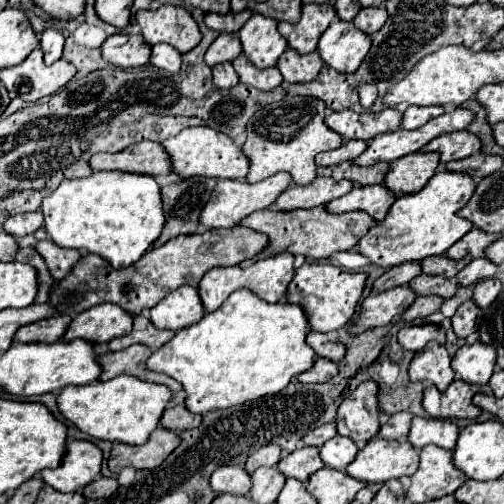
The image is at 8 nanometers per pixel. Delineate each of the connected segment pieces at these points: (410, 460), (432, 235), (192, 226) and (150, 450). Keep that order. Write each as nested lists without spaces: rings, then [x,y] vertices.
[[[372,439],[364,449],[358,451],[356,459],[346,465],[346,473],[364,483],[386,483],[388,479],[398,479],[402,475],[412,475],[418,469],[418,449],[412,449],[406,439]]]
[[[448,169],[438,171],[422,191],[396,199],[386,219],[360,239],[358,253],[370,257],[370,261],[380,267],[400,265],[404,261],[420,261],[428,255],[446,253],[448,247],[452,247],[472,229],[472,223],[464,217],[458,217],[456,213],[468,203],[474,191],[476,183],[472,175]]]
[[[186,177],[162,187],[162,203],[166,225],[154,247],[164,245],[176,235],[190,235],[198,229],[198,217],[208,203],[216,177]]]
[[[158,425],[152,437],[144,445],[114,443],[108,465],[114,473],[120,473],[120,469],[128,465],[136,469],[152,469],[152,467],[158,467],[178,445],[180,445],[178,433]]]

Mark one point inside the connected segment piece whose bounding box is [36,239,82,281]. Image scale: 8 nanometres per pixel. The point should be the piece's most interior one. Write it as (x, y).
(60, 261)

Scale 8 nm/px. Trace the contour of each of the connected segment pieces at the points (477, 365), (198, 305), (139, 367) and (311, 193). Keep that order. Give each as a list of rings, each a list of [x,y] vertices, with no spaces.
[[[480,341],[460,347],[452,357],[452,369],[456,373],[456,379],[476,385],[488,383],[490,375],[494,373],[494,365],[496,353],[492,353],[488,345],[480,345]]]
[[[182,285],[180,289],[168,293],[156,307],[150,311],[150,321],[158,329],[184,329],[198,323],[204,317],[204,305],[196,287]]]
[[[132,345],[124,351],[118,351],[118,353],[112,353],[108,351],[106,355],[100,357],[100,363],[104,367],[104,373],[100,375],[100,381],[108,381],[116,375],[134,375],[142,381],[150,381],[150,383],[164,383],[170,387],[170,391],[180,391],[182,385],[178,381],[174,381],[172,377],[164,375],[164,373],[156,373],[156,371],[150,371],[146,367],[146,361],[148,357],[152,355],[152,351],[146,347],[146,345]]]
[[[316,177],[310,185],[290,185],[278,199],[276,209],[290,211],[290,209],[310,209],[316,205],[326,205],[332,199],[346,195],[352,189],[352,181],[340,179],[334,181],[332,177]]]

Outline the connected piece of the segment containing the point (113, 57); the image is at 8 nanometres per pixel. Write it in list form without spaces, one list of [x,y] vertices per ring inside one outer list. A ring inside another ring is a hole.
[[[110,35],[102,43],[102,59],[120,69],[142,67],[150,59],[150,45],[142,39],[142,35]]]

